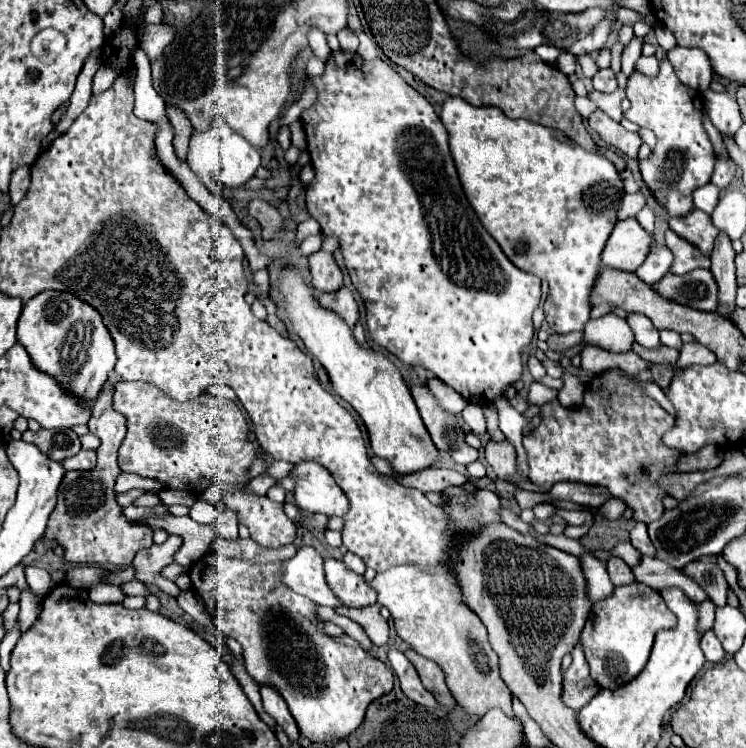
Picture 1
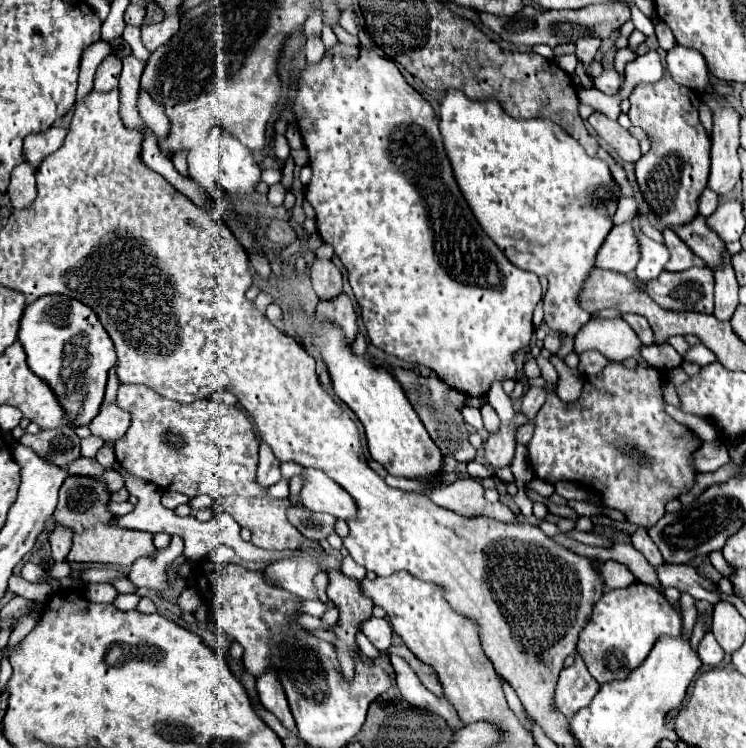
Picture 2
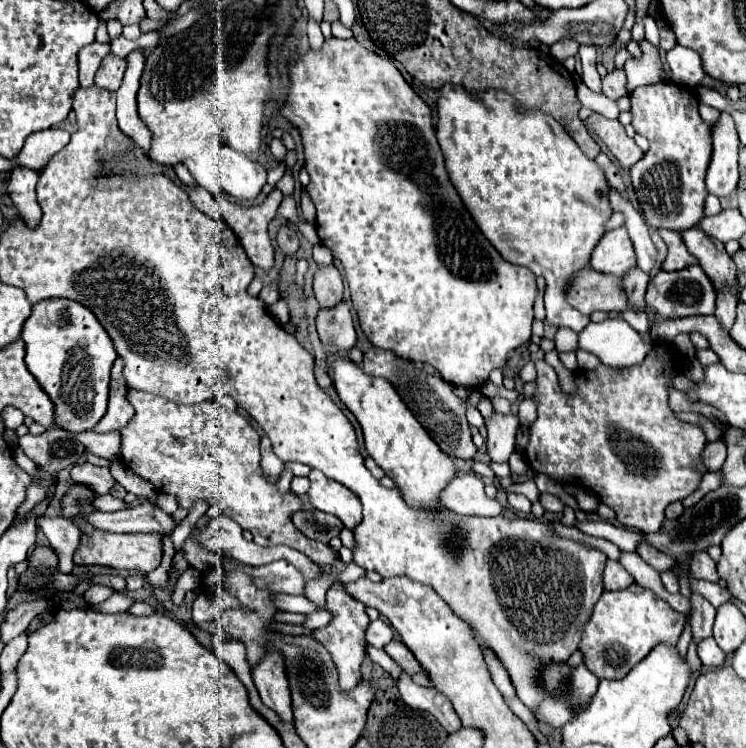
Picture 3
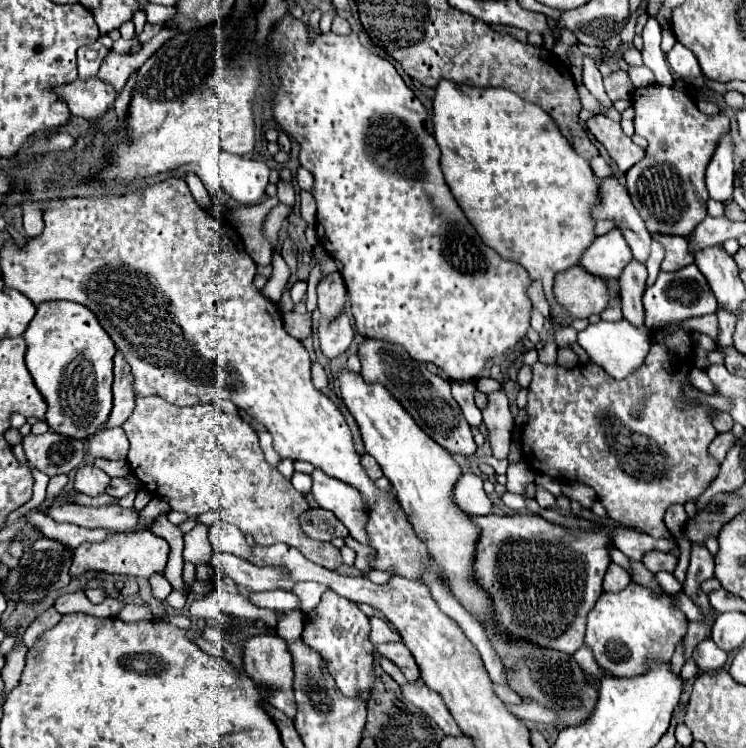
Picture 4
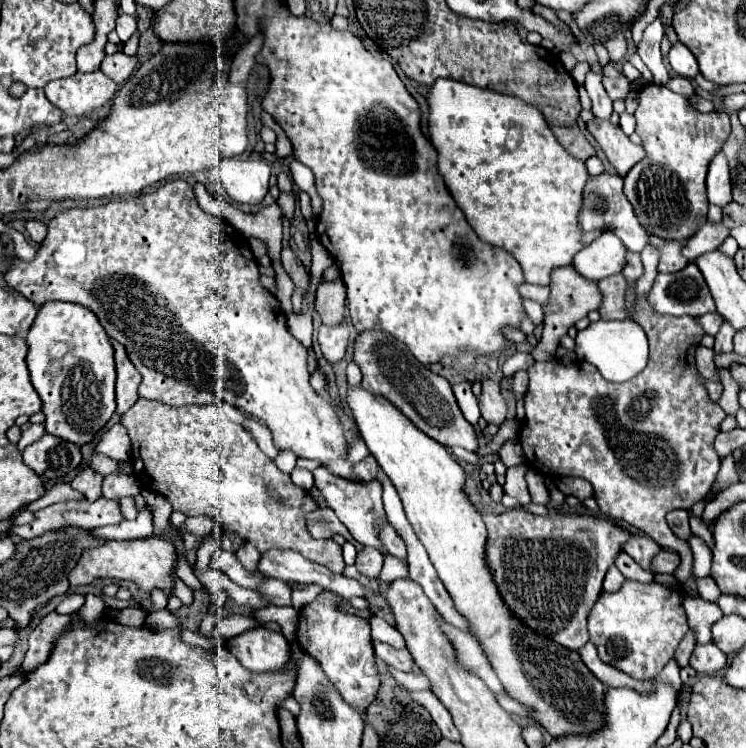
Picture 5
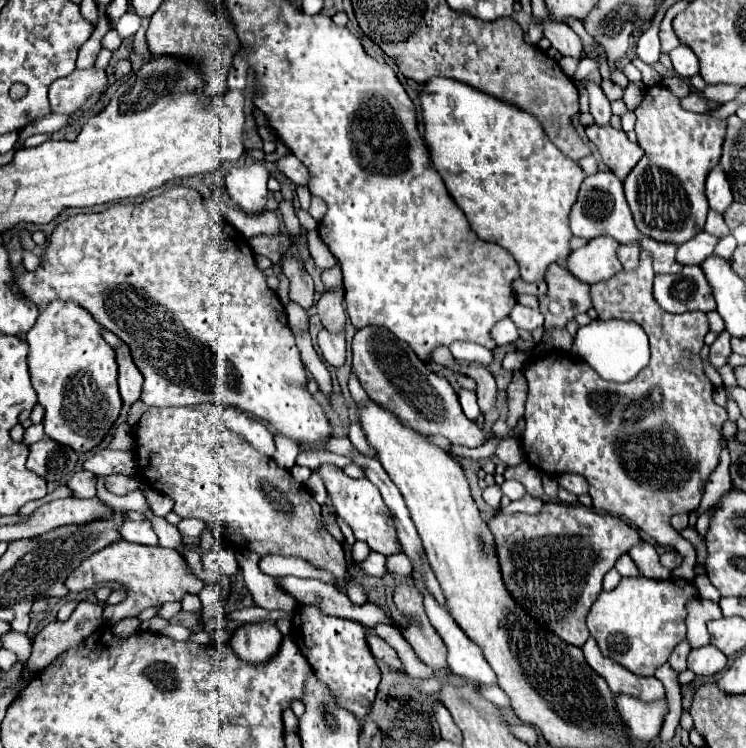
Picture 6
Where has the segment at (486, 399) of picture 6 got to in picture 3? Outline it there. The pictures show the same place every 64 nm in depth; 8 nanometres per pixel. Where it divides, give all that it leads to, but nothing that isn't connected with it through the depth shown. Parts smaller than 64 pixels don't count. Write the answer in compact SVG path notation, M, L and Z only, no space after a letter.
M492 412L492 416L486 420L486 428L488 428L488 438L486 438L486 446L488 446L488 454L494 462L508 462L510 454L514 452L514 438L516 438L516 430L518 430L518 416L514 414L500 414L500 412Z

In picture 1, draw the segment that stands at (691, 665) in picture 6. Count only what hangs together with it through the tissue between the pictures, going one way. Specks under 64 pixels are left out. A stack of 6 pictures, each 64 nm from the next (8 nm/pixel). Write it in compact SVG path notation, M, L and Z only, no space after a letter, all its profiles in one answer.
M708 630L708 632L702 636L702 640L700 640L700 648L702 648L704 658L706 658L708 662L720 662L720 660L726 656L726 652L724 652L720 640L714 636L712 630Z

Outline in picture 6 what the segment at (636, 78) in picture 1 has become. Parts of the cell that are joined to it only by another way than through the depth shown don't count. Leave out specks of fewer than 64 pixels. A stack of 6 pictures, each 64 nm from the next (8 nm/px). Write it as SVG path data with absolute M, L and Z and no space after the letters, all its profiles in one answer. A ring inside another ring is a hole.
M662 14L656 16L656 24L654 28L646 30L638 44L636 44L636 52L638 52L638 58L644 60L646 64L650 66L656 66L658 64L658 58L660 58L660 40L658 40L658 20L662 18ZM652 86L646 90L642 104L634 110L636 114L636 136L638 146L644 150L642 160L632 168L628 178L624 180L624 192L628 206L632 210L636 228L640 234L658 240L668 242L674 246L680 246L694 238L706 222L708 214L708 200L704 194L704 180L708 172L718 164L722 154L722 142L726 134L726 120L718 120L706 114L694 114L688 110L682 110L678 104L678 98L664 86Z

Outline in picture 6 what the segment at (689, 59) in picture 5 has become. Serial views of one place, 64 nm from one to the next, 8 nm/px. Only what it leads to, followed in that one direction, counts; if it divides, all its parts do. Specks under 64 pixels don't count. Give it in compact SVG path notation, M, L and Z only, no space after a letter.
M680 44L678 48L674 48L670 52L670 60L674 64L674 70L678 72L678 76L682 78L690 78L694 74L698 74L698 58L696 54L692 52L690 46L684 46Z

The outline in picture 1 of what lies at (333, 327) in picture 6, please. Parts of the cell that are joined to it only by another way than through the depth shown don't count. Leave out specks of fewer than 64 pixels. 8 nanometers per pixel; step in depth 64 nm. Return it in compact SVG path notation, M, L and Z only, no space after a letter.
M318 250L308 258L308 262L310 262L312 286L318 292L336 292L342 286L342 272L334 262L332 254Z

